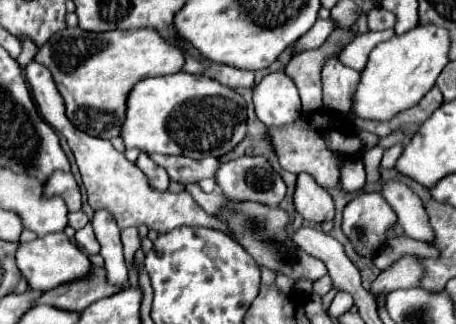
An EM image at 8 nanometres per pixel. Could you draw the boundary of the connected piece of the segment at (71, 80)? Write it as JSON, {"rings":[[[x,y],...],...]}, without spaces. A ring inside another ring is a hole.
{"rings":[[[68,27],[38,49],[34,61],[50,69],[56,87],[64,97],[66,115],[76,127],[92,137],[116,139],[126,119],[126,99],[132,87],[146,77],[178,73],[184,65],[184,51],[170,45],[152,27],[106,33],[86,33],[78,27]]]}

